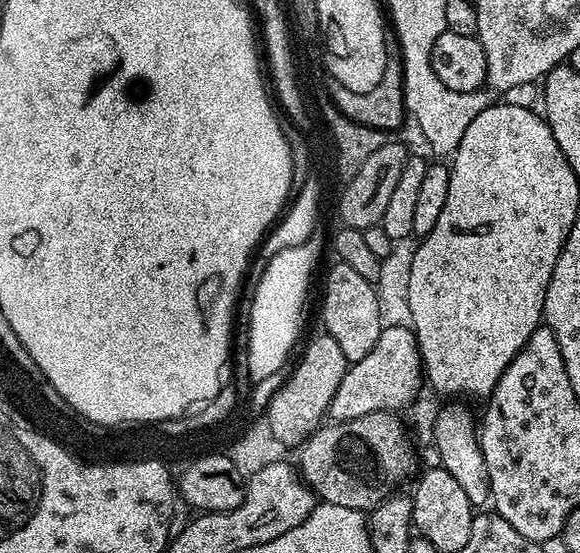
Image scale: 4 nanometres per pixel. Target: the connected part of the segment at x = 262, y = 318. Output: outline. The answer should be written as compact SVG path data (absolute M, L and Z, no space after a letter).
M316 228L304 242L274 254L265 267L264 274L258 279L253 302L248 307L250 326L246 333L249 342L244 348L248 354L247 379L251 383L257 384L270 374L285 369L286 358L300 332L310 280L324 246L321 232L321 229Z

